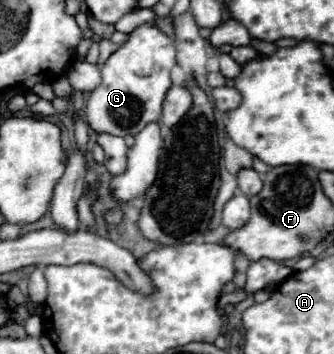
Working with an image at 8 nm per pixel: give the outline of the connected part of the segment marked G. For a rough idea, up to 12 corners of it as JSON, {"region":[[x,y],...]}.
{"region":[[134,29],[86,103],[100,133],[160,121],[174,41]]}

